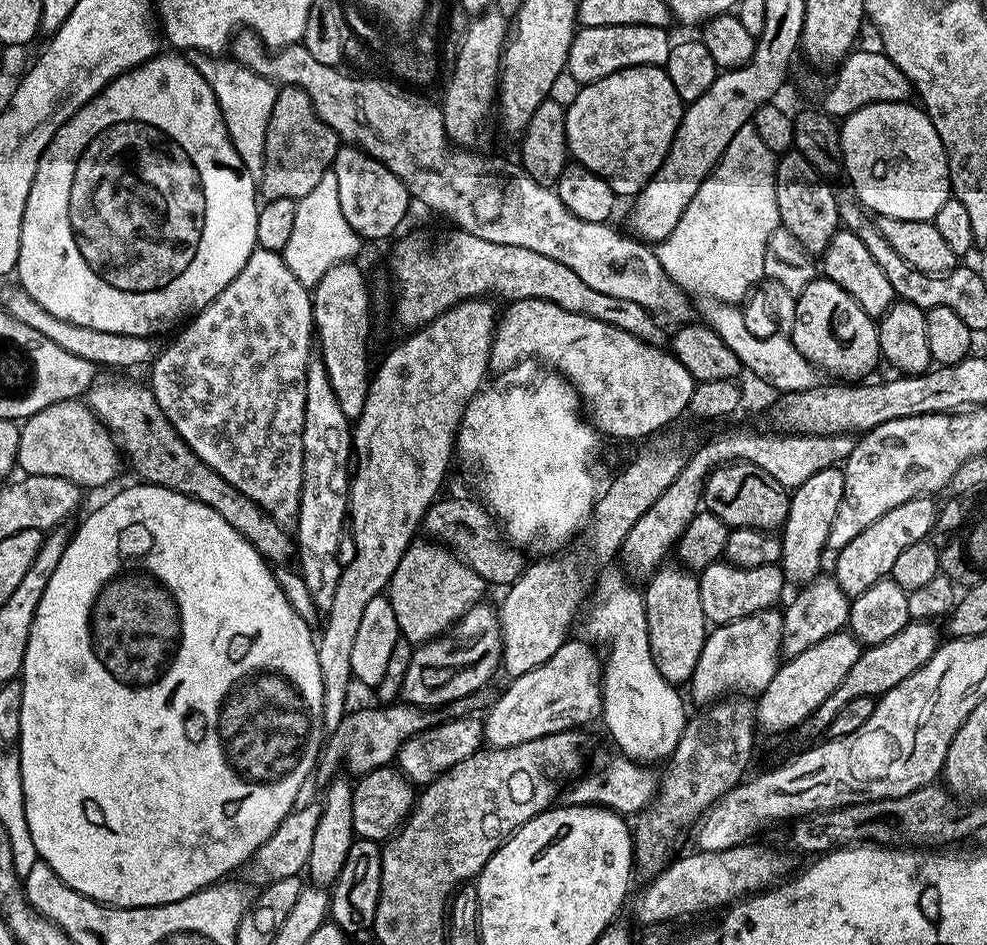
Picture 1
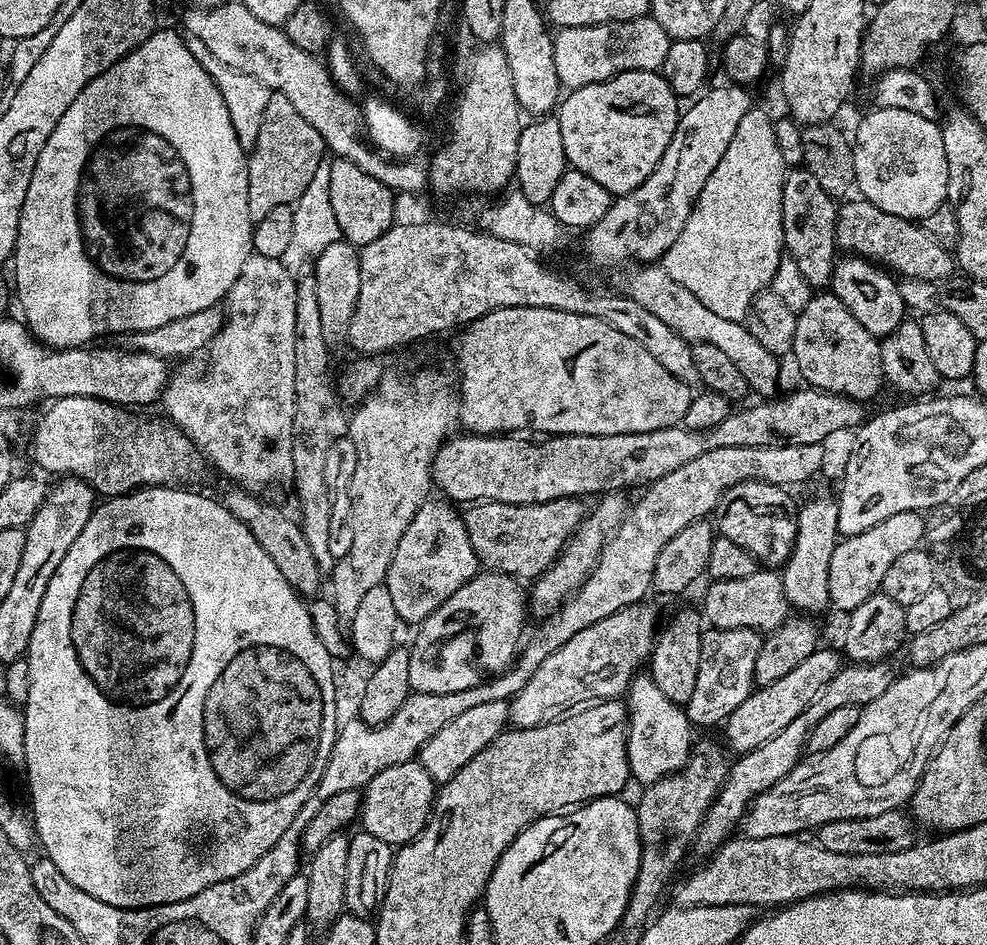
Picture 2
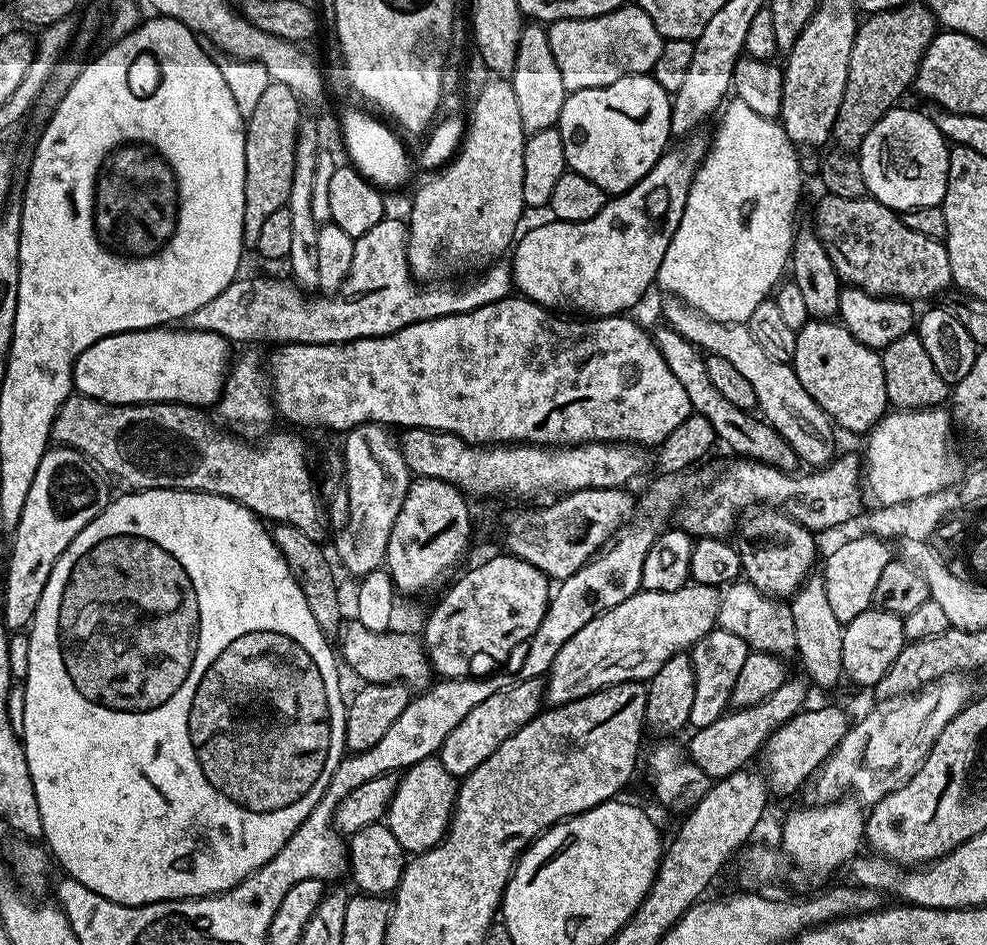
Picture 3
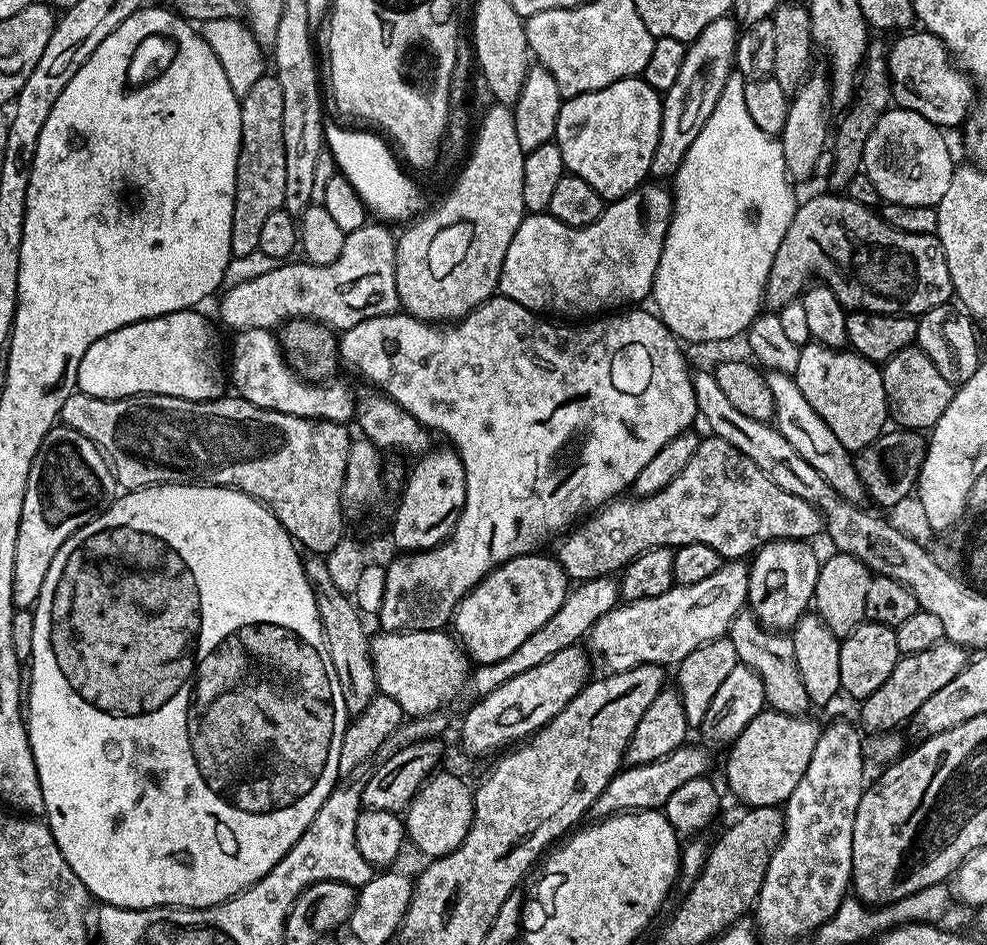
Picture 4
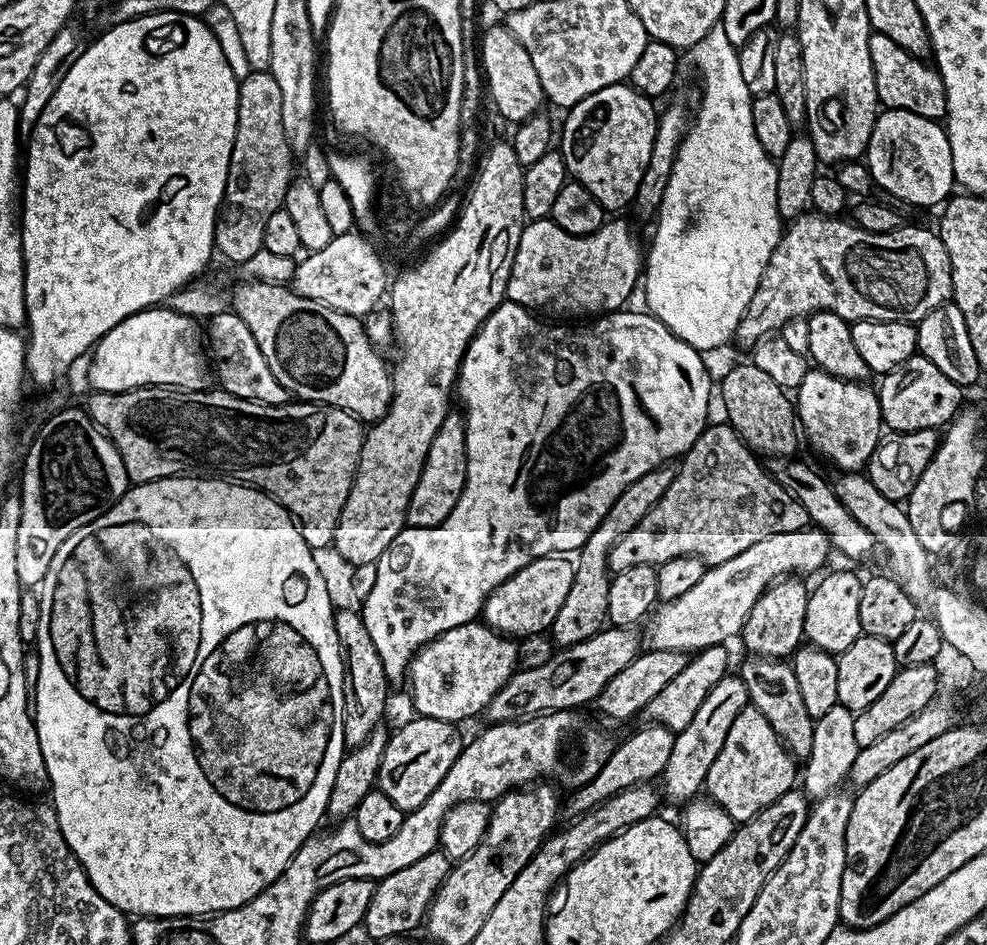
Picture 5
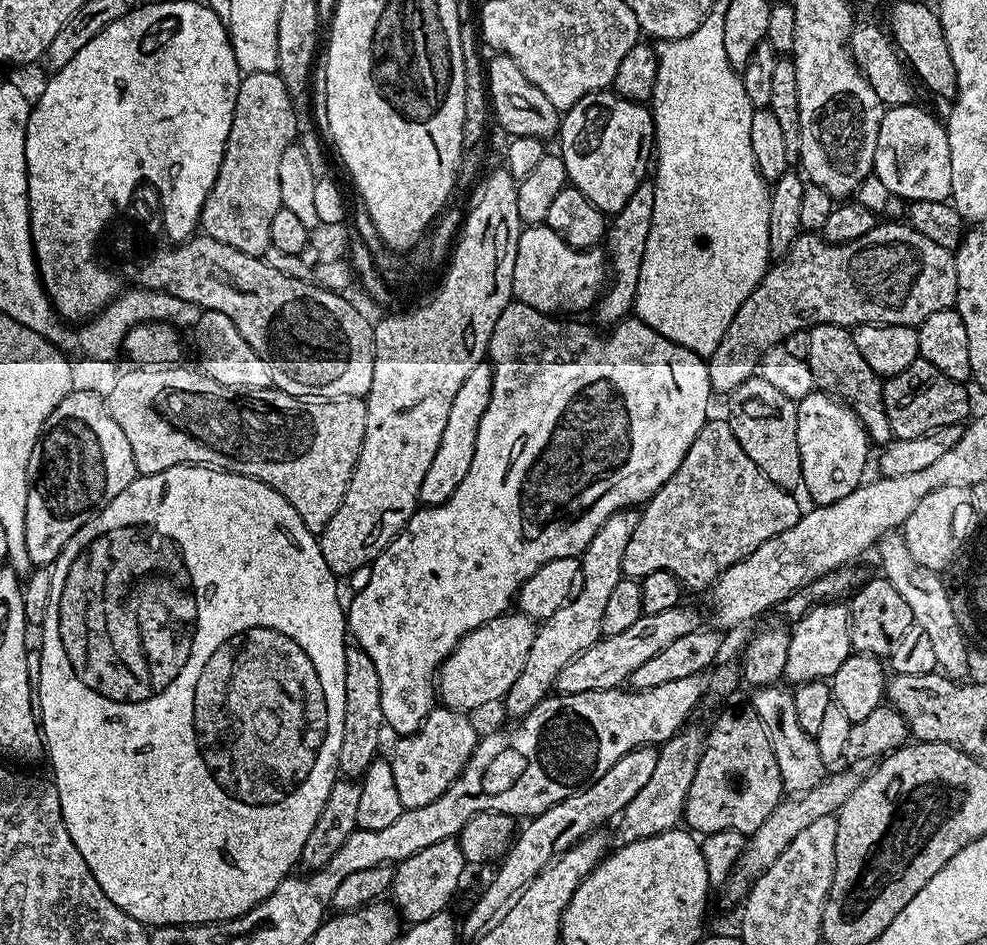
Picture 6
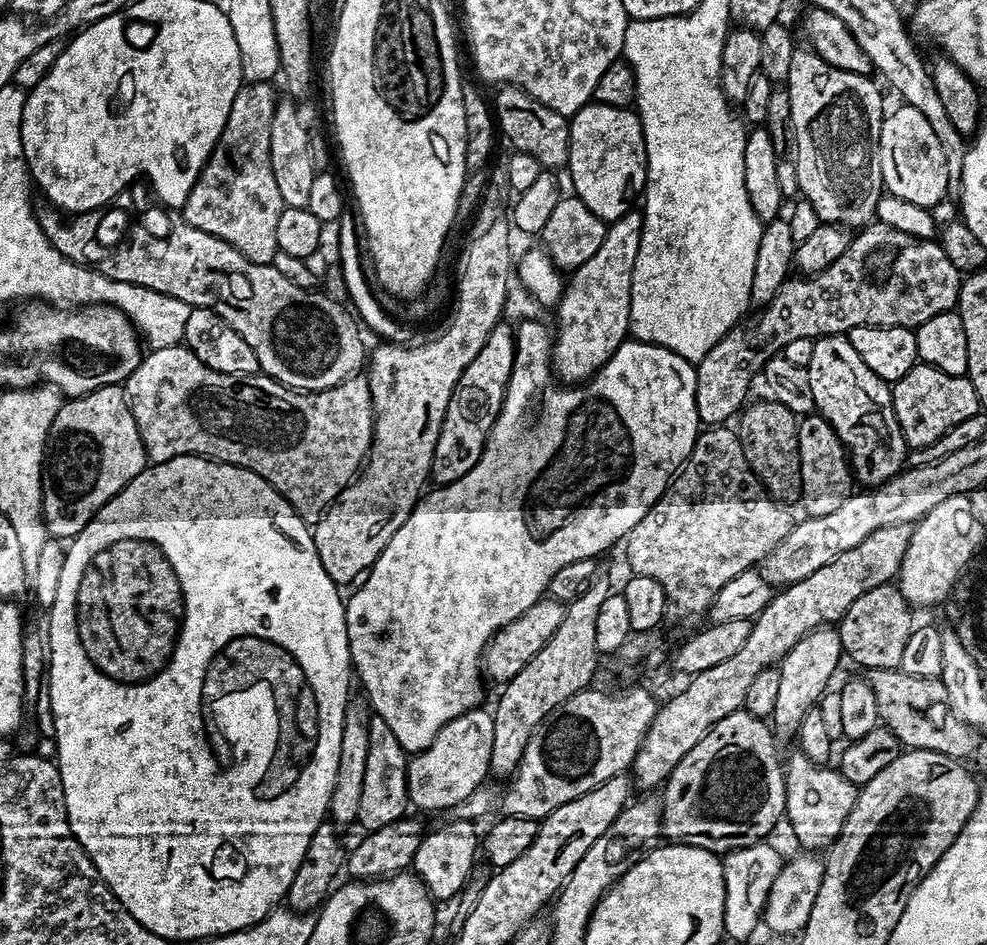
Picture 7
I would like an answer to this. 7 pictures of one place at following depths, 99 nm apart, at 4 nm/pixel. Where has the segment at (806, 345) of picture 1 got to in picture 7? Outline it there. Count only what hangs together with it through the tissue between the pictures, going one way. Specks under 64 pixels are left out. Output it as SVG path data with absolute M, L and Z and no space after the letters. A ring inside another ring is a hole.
M809 414L799 421L798 458L802 470L802 490L799 503L804 504L808 516L831 514L854 492L854 477L848 462L848 454L838 434L819 414Z

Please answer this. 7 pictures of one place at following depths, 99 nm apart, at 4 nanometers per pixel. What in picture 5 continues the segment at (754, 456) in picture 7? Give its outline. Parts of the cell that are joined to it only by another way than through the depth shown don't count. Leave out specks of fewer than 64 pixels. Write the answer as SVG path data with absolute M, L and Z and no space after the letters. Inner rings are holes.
M750 362L736 364L721 380L718 380L718 400L724 403L724 412L727 423L732 425L732 429L744 439L745 444L753 452L761 457L767 458L792 458L797 455L796 447L802 441L801 433L798 431L798 417L794 407L794 400L791 395L778 382L774 382L764 371L758 370Z

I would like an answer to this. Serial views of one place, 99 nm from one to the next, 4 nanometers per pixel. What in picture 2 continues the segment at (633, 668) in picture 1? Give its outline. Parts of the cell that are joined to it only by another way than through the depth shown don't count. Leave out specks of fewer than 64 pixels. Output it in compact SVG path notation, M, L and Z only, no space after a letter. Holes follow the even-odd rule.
M637 674L628 685L628 771L631 779L647 786L658 782L671 772L684 768L694 747L694 725L688 720L687 711L675 704L652 681L651 675Z

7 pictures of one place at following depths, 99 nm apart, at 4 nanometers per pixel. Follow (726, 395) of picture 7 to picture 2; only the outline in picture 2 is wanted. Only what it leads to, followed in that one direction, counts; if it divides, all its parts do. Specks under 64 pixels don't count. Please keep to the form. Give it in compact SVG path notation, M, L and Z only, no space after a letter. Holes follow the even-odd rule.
M863 198L849 199L849 204L841 203L836 217L836 247L841 253L863 256L872 263L883 266L889 273L910 280L945 280L953 275L954 256L947 248L943 248L936 239L915 220L907 220L894 214L886 214L878 206Z

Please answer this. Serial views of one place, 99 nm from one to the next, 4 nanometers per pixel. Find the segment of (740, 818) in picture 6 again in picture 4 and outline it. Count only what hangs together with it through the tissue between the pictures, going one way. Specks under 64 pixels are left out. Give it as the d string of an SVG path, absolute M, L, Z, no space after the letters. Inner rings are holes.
M765 710L759 712L754 718L750 718L750 722L746 726L746 730L742 730L742 734L738 734L738 738L732 741L727 749L728 761L724 764L724 776L728 779L728 788L744 803L748 808L774 808L783 805L790 798L790 794L794 794L794 786L798 786L798 782L802 782L802 774L806 774L806 766L810 766L810 757L814 754L814 746L818 746L818 738L822 727L821 721L808 720L807 715L791 716L790 714L782 714L781 712L773 712Z

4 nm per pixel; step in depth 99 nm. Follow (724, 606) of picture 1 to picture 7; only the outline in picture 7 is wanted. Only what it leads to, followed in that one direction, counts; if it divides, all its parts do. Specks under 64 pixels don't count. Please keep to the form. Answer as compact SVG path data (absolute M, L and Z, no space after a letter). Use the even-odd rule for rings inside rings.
M798 750L793 756L787 758L784 770L784 785L786 786L786 802L784 803L784 816L786 824L792 827L796 840L805 844L805 849L827 849L837 834L842 830L850 810L854 808L857 785L851 784L842 774L832 766L818 766L810 762Z

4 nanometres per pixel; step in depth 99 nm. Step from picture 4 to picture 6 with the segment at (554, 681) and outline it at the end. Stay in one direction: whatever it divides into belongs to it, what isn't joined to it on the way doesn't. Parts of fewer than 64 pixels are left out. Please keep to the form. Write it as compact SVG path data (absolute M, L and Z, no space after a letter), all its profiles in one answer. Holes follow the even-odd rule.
M681 606L662 610L662 614L644 614L638 618L638 622L634 622L634 626L621 630L618 634L601 635L600 641L590 646L590 650L580 652L578 658L571 660L562 674L558 674L555 691L565 696L621 687L625 682L631 681L634 670L654 658L654 654L666 650L666 646L671 646L677 638L701 631L701 628L700 612L696 608Z

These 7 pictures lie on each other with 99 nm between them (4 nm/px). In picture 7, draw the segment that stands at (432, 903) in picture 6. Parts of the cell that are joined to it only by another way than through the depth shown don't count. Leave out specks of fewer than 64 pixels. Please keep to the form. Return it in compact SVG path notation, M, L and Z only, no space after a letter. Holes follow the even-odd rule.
M450 818L441 828L425 831L420 837L420 845L412 859L411 871L424 883L424 888L433 901L455 901L468 883L468 877L472 875L472 869L478 864L478 849L481 847L481 839L476 836L477 825L470 820L458 820Z

